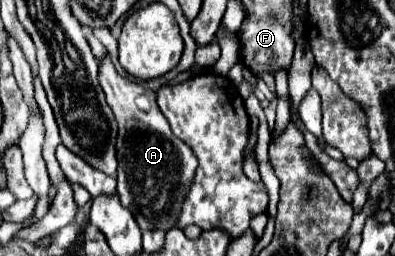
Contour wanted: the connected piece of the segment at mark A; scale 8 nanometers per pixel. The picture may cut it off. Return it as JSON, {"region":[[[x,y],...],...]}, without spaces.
{"region":[[[111,58],[99,62],[99,86],[117,120],[117,194],[121,204],[129,208],[141,230],[171,230],[177,224],[181,202],[189,190],[197,168],[197,158],[177,136],[173,136],[167,120],[155,102],[155,92],[121,76]]]}

